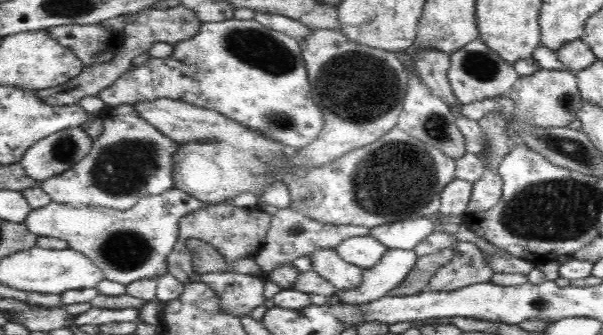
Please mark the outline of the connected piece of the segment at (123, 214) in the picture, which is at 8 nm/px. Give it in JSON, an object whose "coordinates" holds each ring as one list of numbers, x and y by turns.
{"coordinates":[[173,188,139,200,126,211,112,208,73,208,71,204,51,202,41,209,32,209,25,219,25,226,36,236,53,236,67,240,69,248,83,252,93,261,105,279,127,287,143,279,161,279,168,272,168,255,178,240,179,221,189,213,212,205,235,205,245,209,258,206,258,196,243,193,233,200,205,203,187,193]]}

